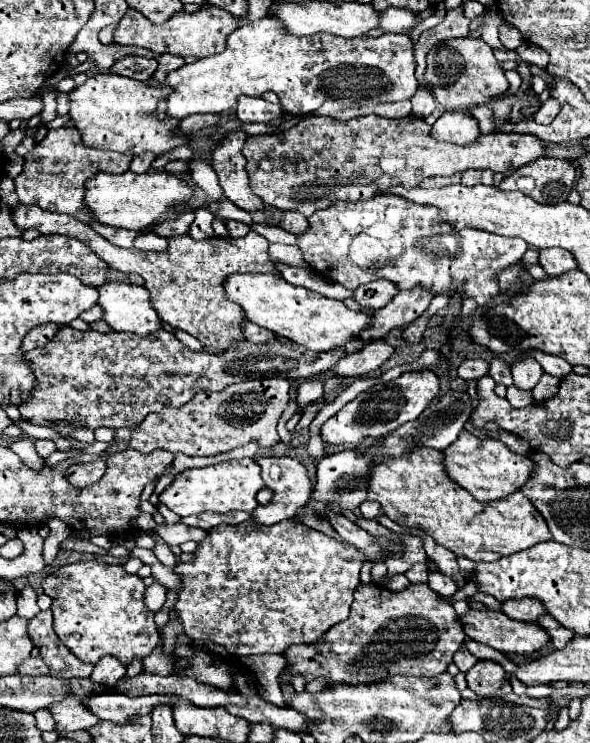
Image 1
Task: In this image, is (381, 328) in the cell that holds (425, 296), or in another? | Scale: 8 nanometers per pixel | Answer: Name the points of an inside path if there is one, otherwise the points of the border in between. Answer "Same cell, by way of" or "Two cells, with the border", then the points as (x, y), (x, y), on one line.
Same cell, by way of (416, 305), (398, 312)

